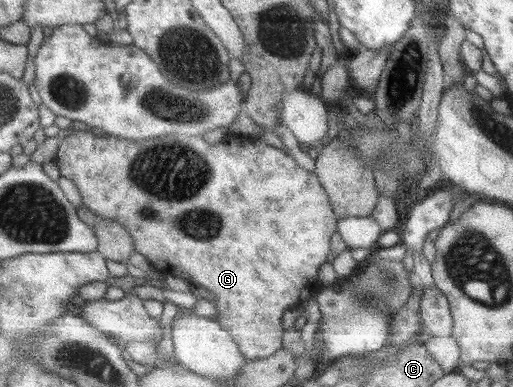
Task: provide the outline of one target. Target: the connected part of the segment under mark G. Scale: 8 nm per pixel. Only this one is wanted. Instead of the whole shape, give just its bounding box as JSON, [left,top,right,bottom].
[54,130,336,360]

